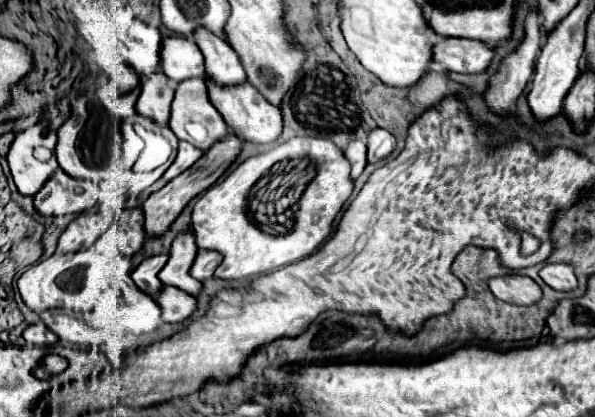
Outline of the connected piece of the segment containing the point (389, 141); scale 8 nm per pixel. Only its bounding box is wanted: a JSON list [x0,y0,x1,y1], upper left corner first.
[367,127,395,163]

